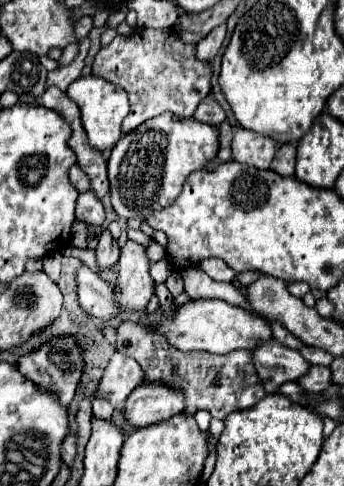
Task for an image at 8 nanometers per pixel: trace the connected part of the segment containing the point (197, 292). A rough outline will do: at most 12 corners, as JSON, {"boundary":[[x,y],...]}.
{"boundary":[[199,267],[179,271],[189,301],[223,299],[251,309],[233,283],[219,283]]}

